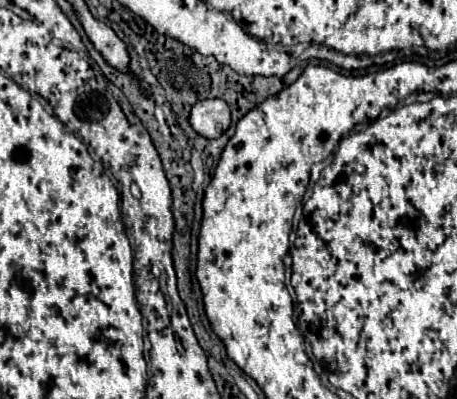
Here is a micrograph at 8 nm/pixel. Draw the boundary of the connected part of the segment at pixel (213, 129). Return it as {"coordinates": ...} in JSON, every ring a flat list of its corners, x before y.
{"coordinates":[[207,99,199,101,191,109,191,127,205,139,221,137,231,125,231,111,225,101,221,99]]}

